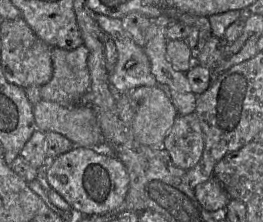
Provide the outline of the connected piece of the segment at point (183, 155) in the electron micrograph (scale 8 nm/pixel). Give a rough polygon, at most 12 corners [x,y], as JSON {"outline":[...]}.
{"outline":[[195,113],[178,115],[163,149],[176,167],[193,168],[204,137]]}

